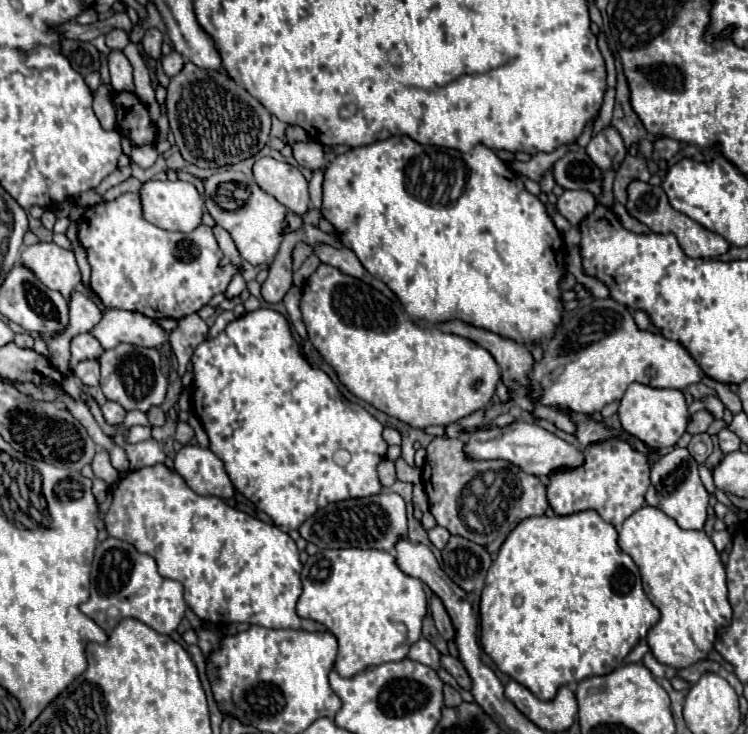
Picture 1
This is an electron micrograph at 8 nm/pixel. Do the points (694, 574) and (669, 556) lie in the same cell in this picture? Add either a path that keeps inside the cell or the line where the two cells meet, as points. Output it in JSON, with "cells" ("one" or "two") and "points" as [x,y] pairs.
{"cells":"one","points":[[679,563],[674,554]]}

